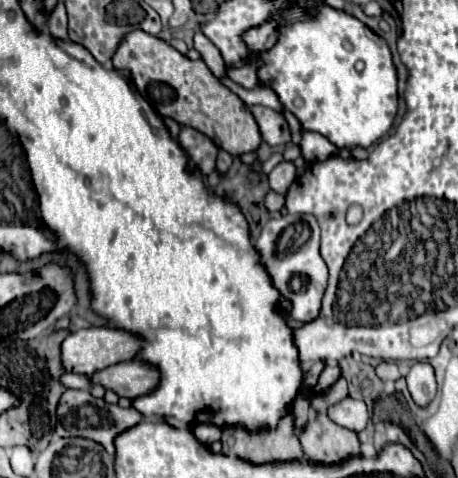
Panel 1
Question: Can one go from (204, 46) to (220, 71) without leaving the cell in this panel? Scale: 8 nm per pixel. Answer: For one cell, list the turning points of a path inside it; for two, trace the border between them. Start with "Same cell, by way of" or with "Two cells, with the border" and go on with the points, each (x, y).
Same cell, by way of (213, 59)

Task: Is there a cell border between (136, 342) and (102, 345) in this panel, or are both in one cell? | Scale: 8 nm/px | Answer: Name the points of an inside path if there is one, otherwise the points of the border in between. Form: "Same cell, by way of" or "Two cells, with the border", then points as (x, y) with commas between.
Same cell, by way of (119, 338)

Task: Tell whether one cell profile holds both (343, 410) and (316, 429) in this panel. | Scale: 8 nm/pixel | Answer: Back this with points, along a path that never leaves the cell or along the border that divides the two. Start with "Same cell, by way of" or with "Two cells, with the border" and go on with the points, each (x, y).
Two cells, with the border (327, 413), (329, 415), (329, 418), (332, 419), (334, 423), (337, 423), (341, 426), (346, 426), (348, 429), (357, 432)

